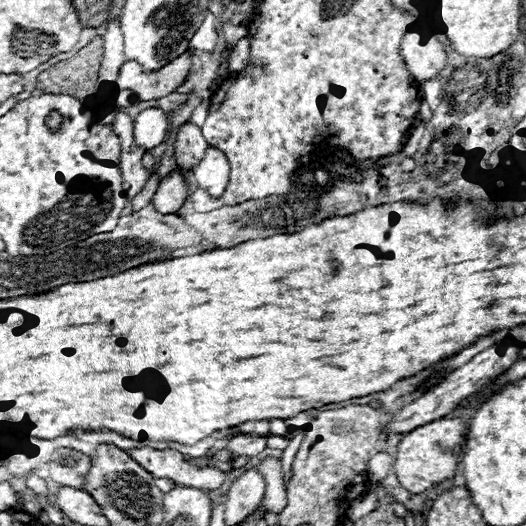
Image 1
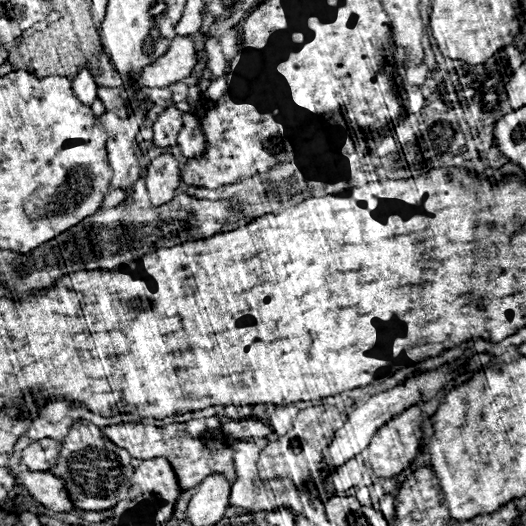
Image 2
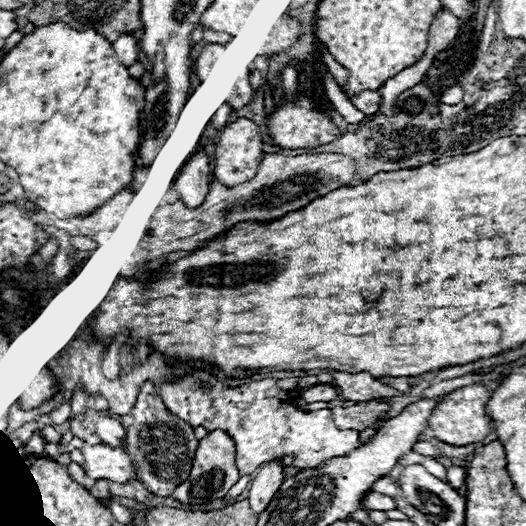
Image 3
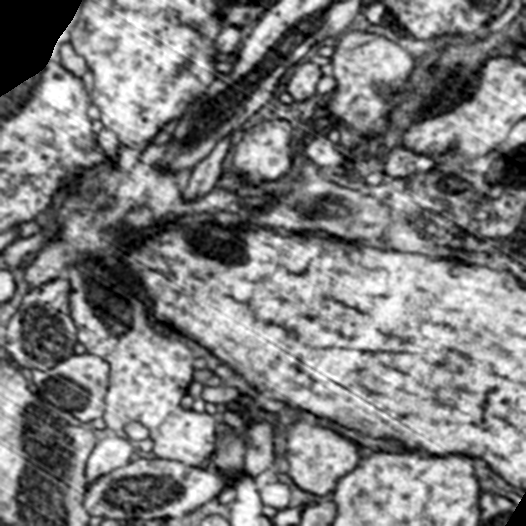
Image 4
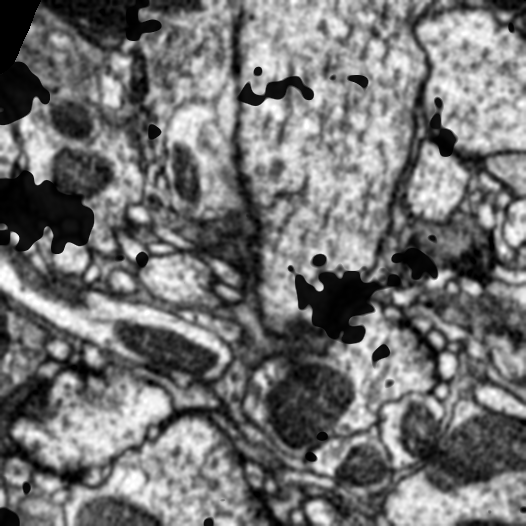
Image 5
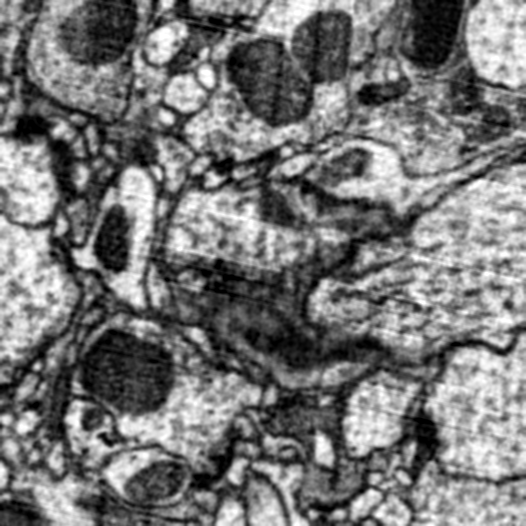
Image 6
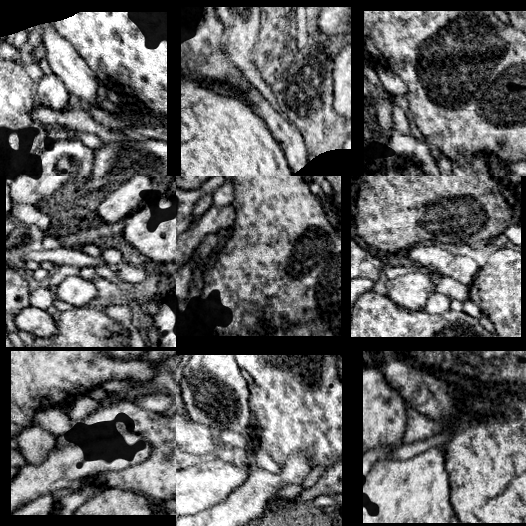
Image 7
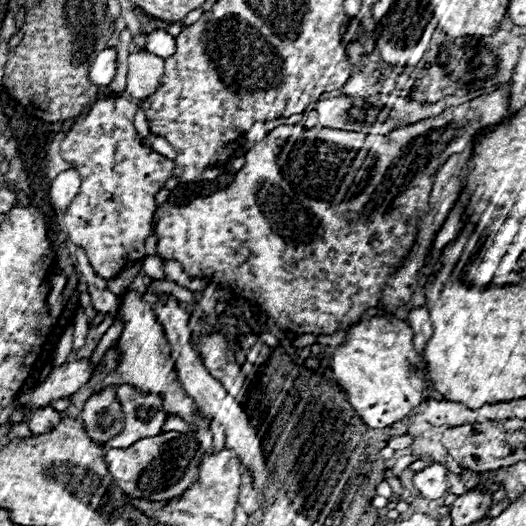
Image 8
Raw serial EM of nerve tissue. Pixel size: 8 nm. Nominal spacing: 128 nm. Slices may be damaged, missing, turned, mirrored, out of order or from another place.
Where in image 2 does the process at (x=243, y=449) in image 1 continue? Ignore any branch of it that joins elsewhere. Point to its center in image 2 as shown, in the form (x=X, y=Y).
(x=251, y=428)

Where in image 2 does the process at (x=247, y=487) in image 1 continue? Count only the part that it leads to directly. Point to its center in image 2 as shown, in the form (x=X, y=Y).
(x=206, y=508)

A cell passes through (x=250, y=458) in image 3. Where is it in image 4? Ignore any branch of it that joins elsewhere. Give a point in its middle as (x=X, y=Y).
(x=150, y=374)

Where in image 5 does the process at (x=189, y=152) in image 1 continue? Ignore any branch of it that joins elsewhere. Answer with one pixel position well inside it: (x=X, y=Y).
(x=72, y=255)

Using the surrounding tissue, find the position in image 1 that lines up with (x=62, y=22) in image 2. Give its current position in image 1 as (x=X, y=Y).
(x=73, y=48)

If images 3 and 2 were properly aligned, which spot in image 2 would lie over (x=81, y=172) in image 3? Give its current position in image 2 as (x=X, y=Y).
(x=45, y=214)

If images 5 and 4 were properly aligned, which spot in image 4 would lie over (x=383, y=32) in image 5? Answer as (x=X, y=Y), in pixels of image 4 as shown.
(x=472, y=416)

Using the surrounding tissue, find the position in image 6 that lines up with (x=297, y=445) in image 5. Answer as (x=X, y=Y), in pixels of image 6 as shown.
(x=86, y=386)

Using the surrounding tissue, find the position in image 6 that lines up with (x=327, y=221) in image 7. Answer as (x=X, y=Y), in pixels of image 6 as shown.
(x=252, y=184)

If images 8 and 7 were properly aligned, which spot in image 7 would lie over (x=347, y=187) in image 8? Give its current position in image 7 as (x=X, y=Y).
(x=331, y=321)

